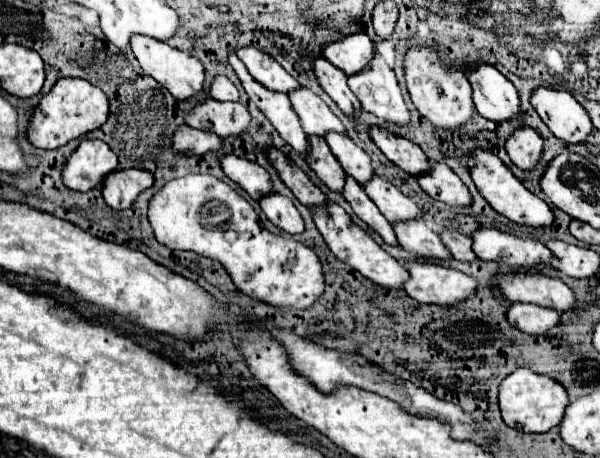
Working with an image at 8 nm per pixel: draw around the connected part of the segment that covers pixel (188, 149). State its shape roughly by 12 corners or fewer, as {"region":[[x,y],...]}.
{"region":[[183,125],[173,147],[183,155],[219,151],[223,139]]}

